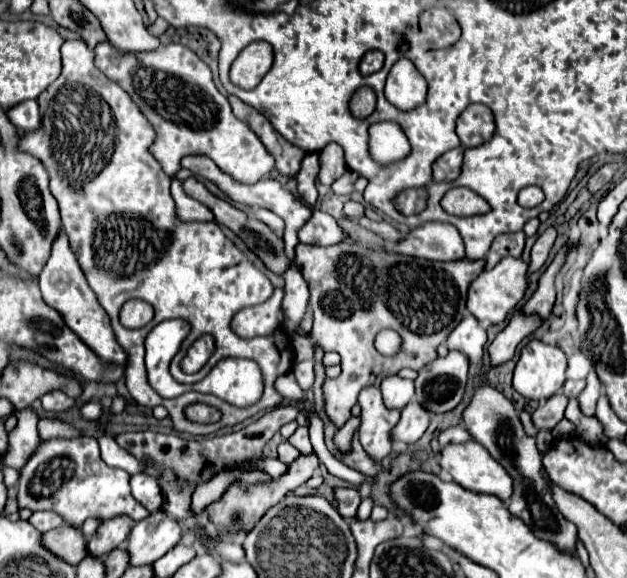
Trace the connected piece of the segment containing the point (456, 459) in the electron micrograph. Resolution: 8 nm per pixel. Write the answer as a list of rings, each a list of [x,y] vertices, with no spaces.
[[[467,441],[467,443],[461,443],[461,445],[443,447],[443,451],[439,455],[439,465],[447,473],[451,473],[455,483],[459,483],[461,487],[465,487],[469,491],[489,493],[489,495],[499,497],[501,501],[509,501],[511,495],[513,495],[513,479],[509,477],[505,467],[501,467],[501,463],[497,463],[489,455],[489,451],[485,447],[481,447],[481,443],[477,443],[477,441]]]

